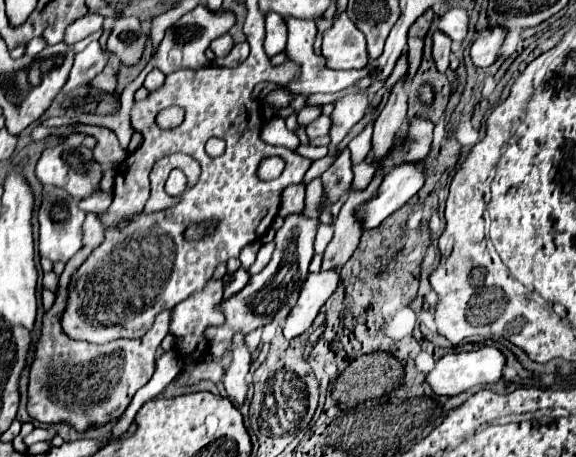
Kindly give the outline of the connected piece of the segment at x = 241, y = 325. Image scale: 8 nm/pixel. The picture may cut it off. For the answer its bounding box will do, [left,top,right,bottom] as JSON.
[204,179,324,345]

